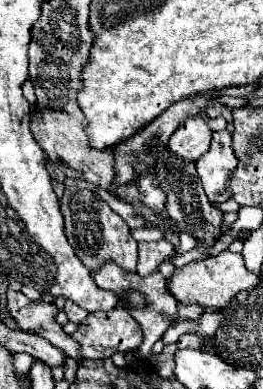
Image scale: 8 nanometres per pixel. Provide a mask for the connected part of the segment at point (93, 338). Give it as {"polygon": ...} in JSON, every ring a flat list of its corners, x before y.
{"polygon":[[125,307,91,313,71,337,81,343,85,359,107,359,113,353,135,351,143,343,139,323]]}

